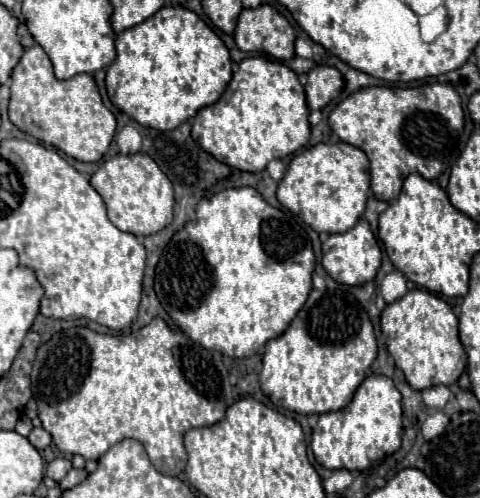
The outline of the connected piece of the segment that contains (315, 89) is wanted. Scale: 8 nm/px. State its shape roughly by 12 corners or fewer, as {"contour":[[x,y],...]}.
{"contour":[[314,66],[306,80],[310,110],[322,110],[344,86],[336,68]]}

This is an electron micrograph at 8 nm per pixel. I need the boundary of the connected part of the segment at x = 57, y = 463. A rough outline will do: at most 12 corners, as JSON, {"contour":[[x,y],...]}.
{"contour":[[54,458],[46,474],[60,482],[72,468],[68,458]]}

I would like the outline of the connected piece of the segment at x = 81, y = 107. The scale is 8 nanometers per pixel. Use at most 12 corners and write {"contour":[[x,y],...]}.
{"contour":[[36,44],[16,64],[8,118],[80,162],[116,118],[90,74],[56,80]]}

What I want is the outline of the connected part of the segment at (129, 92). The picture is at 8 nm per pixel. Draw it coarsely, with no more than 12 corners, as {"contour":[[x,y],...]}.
{"contour":[[168,6],[116,36],[110,102],[174,130],[232,78],[216,32]]}

